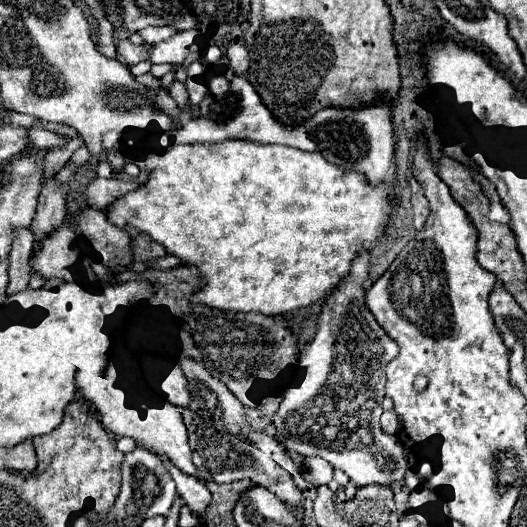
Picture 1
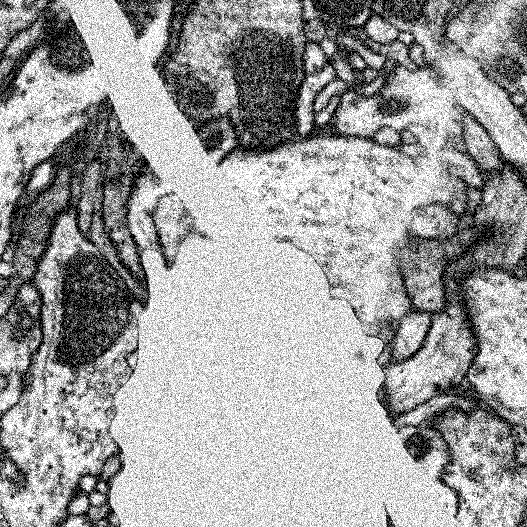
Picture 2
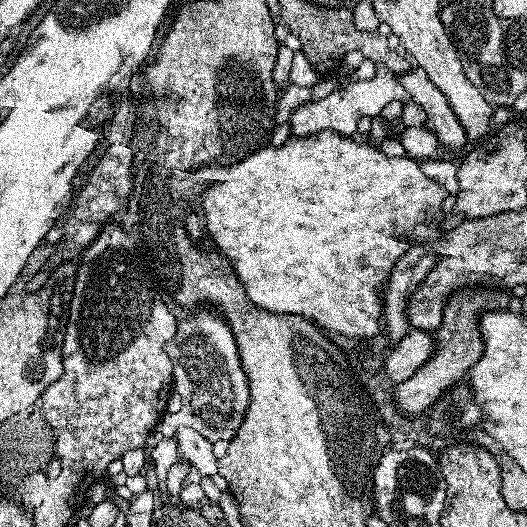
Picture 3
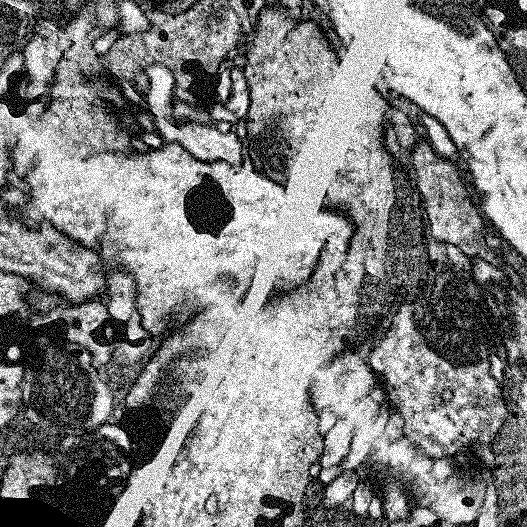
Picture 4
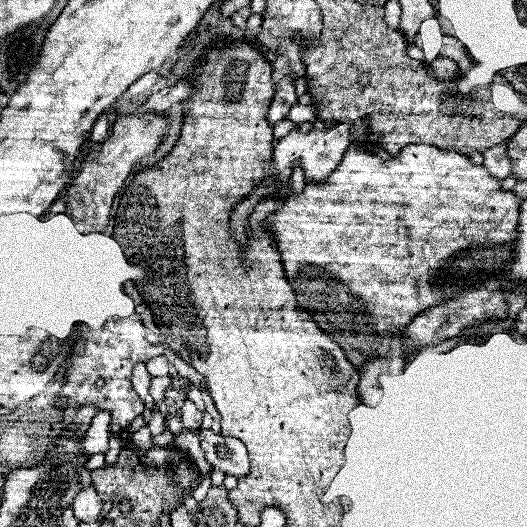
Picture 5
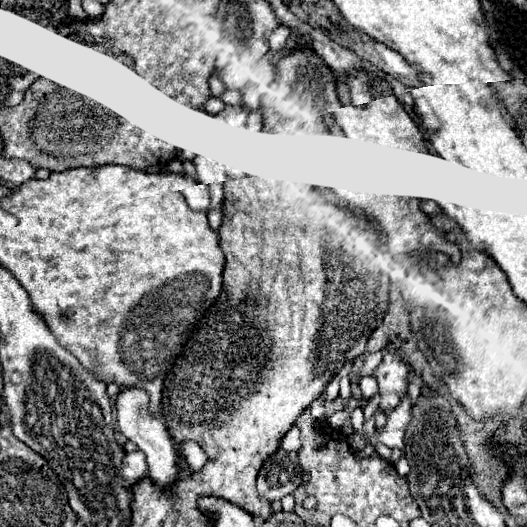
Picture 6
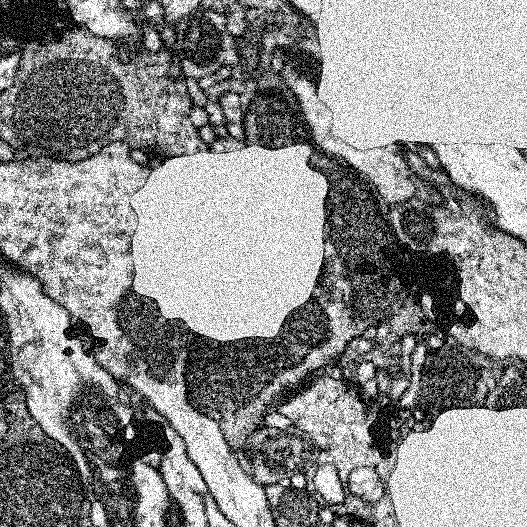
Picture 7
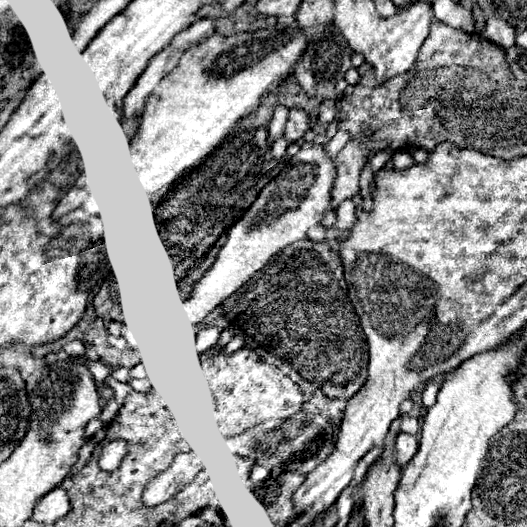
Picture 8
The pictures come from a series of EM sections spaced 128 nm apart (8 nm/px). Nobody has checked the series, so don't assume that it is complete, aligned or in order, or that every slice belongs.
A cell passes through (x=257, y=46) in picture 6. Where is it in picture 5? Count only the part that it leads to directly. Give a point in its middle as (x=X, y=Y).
(x=290, y=25)

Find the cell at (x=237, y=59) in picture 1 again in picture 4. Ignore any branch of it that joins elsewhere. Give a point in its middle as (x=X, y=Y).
(x=238, y=101)

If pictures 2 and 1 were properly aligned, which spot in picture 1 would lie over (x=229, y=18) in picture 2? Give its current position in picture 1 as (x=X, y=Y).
(x=324, y=26)

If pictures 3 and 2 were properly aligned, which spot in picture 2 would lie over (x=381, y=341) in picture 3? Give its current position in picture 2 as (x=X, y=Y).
(x=395, y=311)

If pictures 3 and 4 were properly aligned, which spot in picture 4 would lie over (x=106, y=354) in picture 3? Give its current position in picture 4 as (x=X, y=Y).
(x=446, y=356)

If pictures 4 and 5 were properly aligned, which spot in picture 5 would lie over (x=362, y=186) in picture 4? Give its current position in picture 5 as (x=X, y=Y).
(x=183, y=172)

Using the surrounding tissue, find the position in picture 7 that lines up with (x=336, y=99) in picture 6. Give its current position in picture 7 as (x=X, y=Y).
(x=300, y=104)

